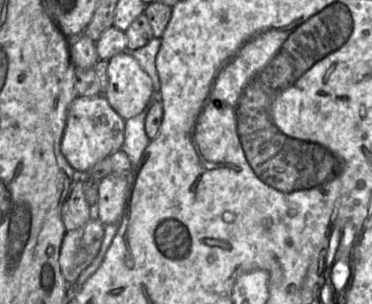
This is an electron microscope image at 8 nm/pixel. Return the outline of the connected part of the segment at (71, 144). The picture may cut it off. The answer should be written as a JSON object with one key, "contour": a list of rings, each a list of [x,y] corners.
{"contour":[[[104,95],[77,96],[71,103],[61,139],[61,152],[79,175],[85,174],[98,161],[119,151],[124,142],[125,120],[110,106]]]}

